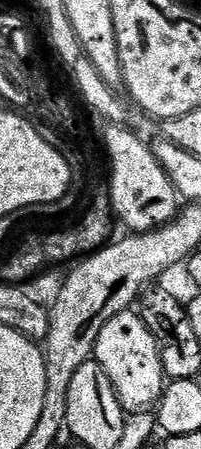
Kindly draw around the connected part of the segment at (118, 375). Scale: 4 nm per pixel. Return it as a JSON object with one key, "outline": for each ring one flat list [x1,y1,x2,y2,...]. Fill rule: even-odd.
{"outline":[[129,311,114,315,114,319,110,319,106,327,102,327,96,340,94,359,102,367,102,371,110,375,110,383,114,383,120,406,128,413,151,410,154,405,153,398,159,399,163,395,166,374,160,348,156,336,139,312],[147,393,153,393,152,401,144,397]]}

